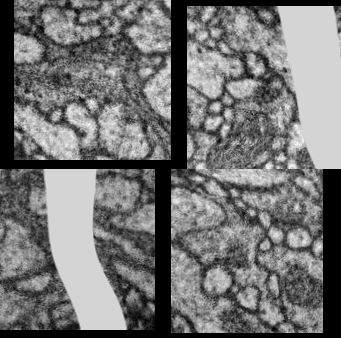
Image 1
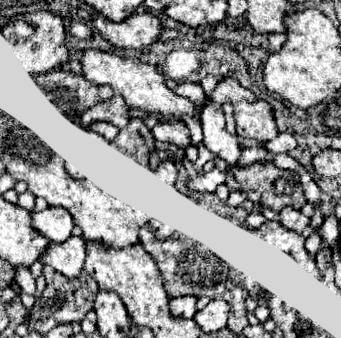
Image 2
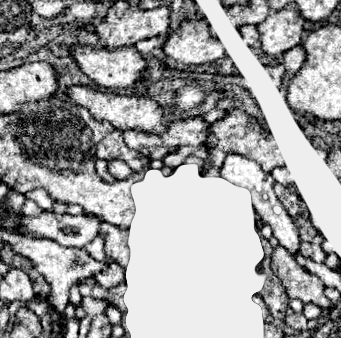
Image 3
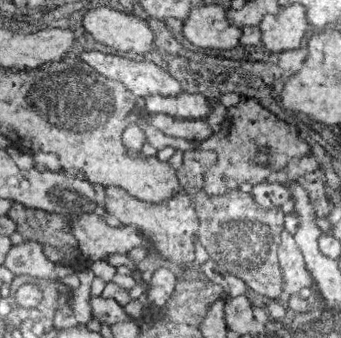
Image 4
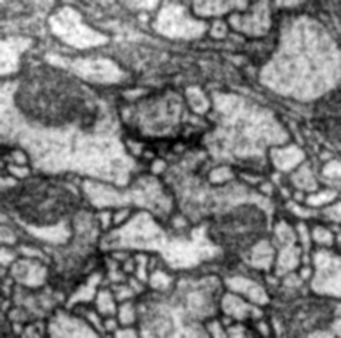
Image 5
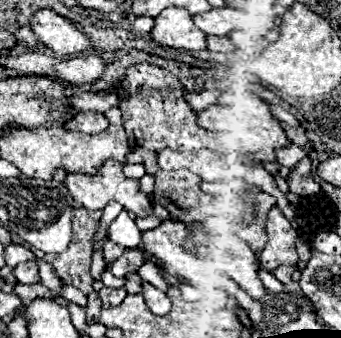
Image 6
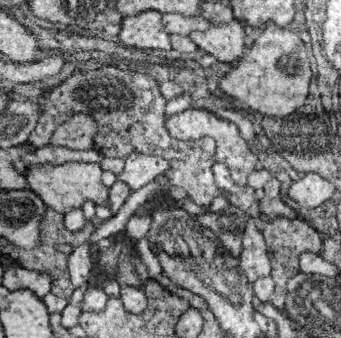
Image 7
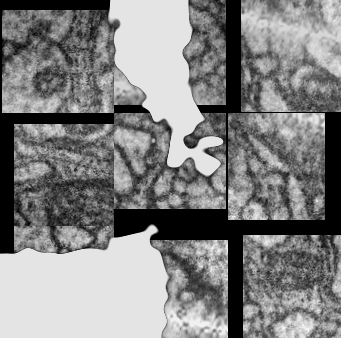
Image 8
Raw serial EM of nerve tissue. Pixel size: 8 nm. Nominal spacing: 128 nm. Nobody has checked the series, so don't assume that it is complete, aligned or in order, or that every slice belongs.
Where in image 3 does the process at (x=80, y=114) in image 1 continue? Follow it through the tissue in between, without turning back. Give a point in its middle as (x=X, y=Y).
(x=243, y=177)

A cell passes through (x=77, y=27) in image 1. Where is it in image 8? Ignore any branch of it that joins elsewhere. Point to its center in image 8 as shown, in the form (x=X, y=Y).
(x=31, y=241)

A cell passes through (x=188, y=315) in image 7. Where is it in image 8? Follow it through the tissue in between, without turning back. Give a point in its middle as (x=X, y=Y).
(x=256, y=213)

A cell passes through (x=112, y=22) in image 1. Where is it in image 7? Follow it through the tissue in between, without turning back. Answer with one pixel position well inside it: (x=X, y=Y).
(x=180, y=43)

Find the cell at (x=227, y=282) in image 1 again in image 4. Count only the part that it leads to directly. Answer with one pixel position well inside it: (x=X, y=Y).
(x=214, y=328)

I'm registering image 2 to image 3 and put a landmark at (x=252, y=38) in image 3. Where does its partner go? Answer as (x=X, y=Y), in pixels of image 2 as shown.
(x=228, y=14)

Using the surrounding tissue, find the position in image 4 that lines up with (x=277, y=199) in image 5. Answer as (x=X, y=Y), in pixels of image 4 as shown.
(x=286, y=216)

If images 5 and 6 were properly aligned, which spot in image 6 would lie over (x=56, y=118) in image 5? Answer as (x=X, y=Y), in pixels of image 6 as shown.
(x=58, y=120)

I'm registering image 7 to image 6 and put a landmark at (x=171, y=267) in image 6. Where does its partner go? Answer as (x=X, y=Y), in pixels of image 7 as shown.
(x=150, y=268)

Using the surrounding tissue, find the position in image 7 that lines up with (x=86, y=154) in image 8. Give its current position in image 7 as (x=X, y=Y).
(x=82, y=43)

